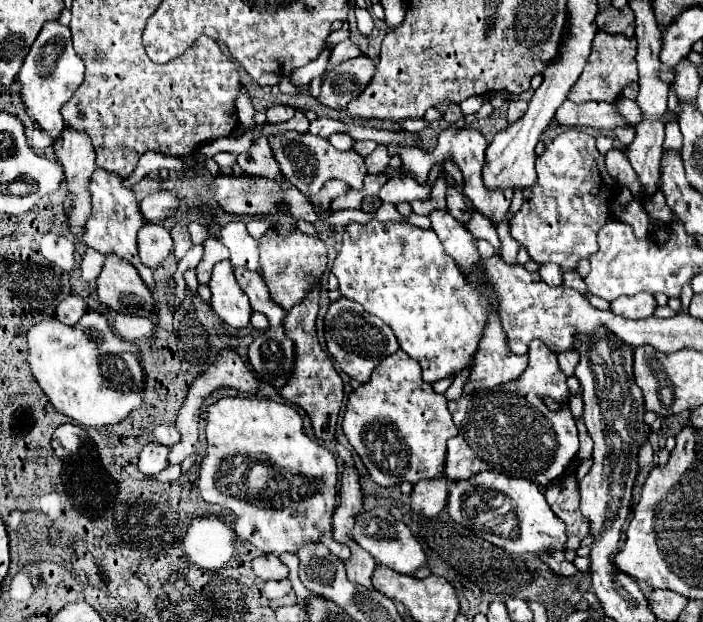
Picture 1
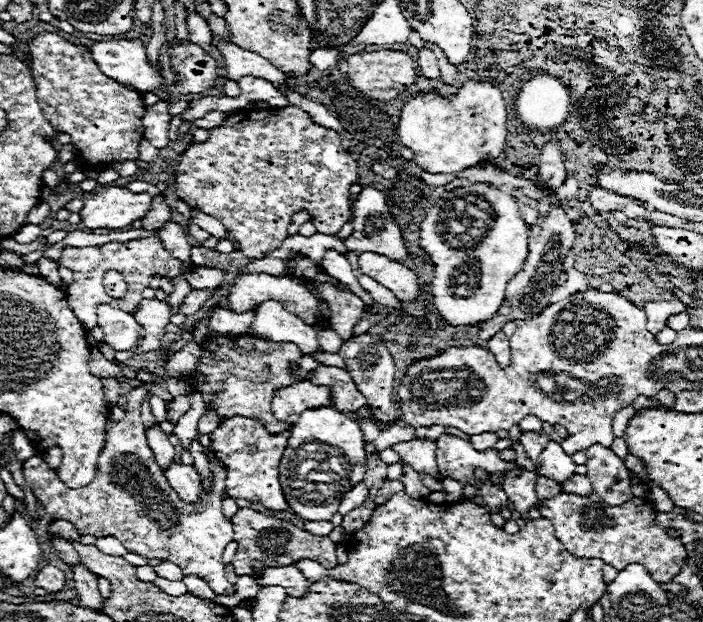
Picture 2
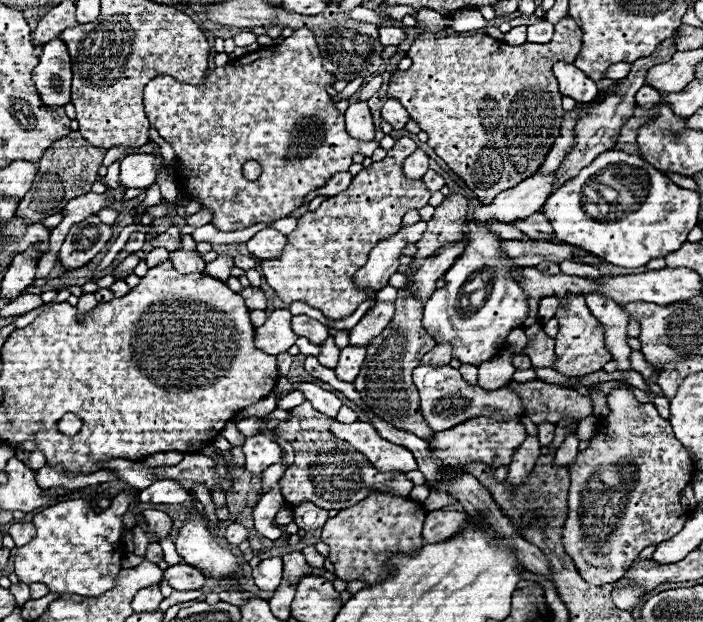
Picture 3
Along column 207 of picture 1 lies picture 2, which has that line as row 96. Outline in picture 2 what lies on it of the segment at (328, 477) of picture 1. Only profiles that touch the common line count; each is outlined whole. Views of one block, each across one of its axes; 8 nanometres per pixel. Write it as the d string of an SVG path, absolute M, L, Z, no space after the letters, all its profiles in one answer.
M464 82L450 98L410 96L400 112L396 130L400 142L414 152L412 162L430 174L450 174L494 160L506 144L506 108L500 90L490 82Z

